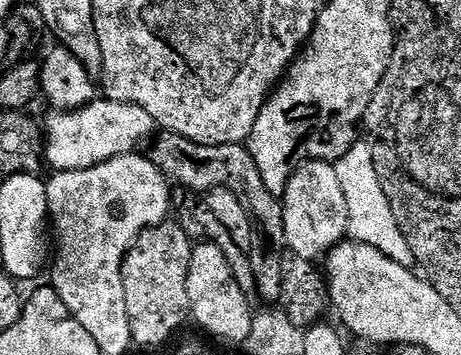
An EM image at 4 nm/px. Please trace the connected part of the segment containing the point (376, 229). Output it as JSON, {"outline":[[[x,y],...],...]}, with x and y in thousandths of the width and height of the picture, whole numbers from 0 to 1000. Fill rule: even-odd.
{"outline":[[[798,403],[768,406],[744,445],[727,454],[735,515],[744,524],[746,555],[753,558],[757,625],[755,673],[777,687],[813,693],[839,727],[872,738],[889,730],[883,670],[874,670],[874,648],[866,648],[866,625],[857,625],[857,603],[848,592],[848,569],[839,569],[839,546],[831,546],[831,524],[822,513],[822,490],[813,479],[809,423]]]}

